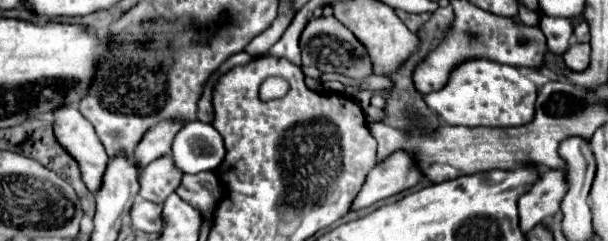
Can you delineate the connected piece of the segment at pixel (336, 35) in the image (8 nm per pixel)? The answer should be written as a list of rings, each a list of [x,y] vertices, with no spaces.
[[[334,16],[312,18],[300,36],[300,48],[302,48],[304,66],[316,66],[322,72],[336,72],[336,74],[344,74],[354,80],[362,80],[374,74],[370,56],[366,56],[366,48],[362,46],[362,42]]]

